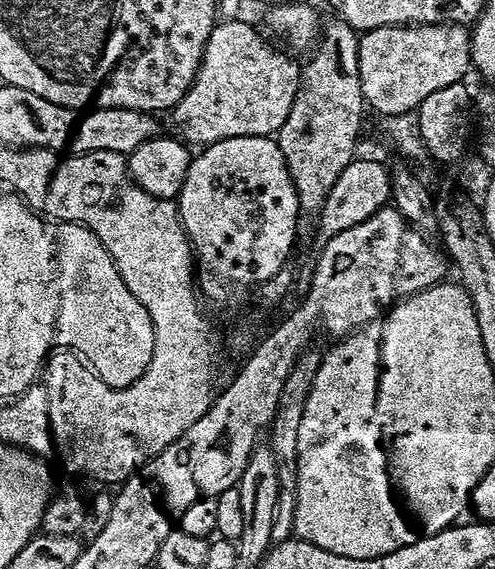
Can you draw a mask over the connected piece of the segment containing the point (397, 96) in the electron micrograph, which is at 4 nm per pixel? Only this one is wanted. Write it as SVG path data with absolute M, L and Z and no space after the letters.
M416 23L398 27L378 27L359 35L359 76L363 102L368 108L379 111L380 116L414 112L429 93L447 85L464 82L463 74L472 70L471 33L458 23Z

